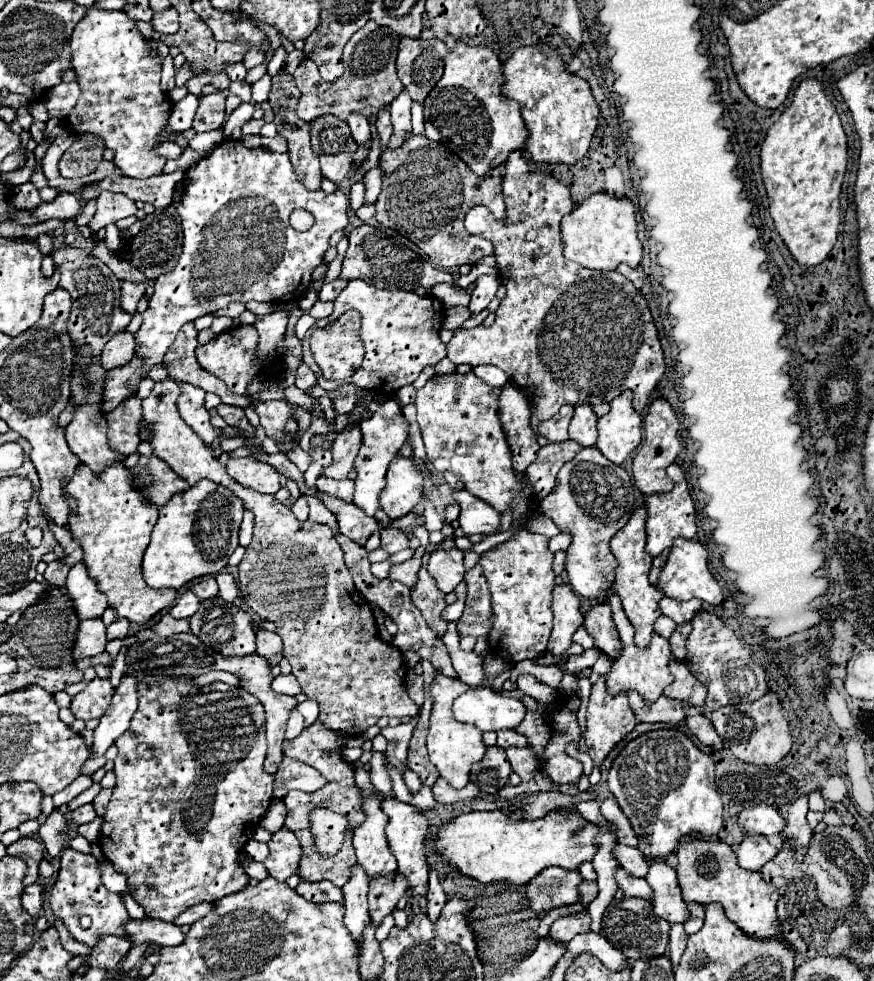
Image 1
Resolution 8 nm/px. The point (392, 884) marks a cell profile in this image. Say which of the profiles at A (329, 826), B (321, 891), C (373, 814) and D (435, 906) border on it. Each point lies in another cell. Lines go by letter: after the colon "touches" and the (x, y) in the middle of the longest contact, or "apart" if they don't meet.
A: apart
B: apart
C: touches (382, 875)
D: apart

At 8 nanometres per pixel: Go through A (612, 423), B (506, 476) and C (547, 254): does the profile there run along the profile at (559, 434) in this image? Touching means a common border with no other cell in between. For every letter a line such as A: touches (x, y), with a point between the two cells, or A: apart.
A: apart
B: apart
C: touches (553, 414)

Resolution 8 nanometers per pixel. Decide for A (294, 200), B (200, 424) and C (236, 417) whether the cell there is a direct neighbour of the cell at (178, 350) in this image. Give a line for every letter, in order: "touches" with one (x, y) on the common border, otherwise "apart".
A: touches (174, 339)
B: touches (193, 385)
C: touches (232, 405)

